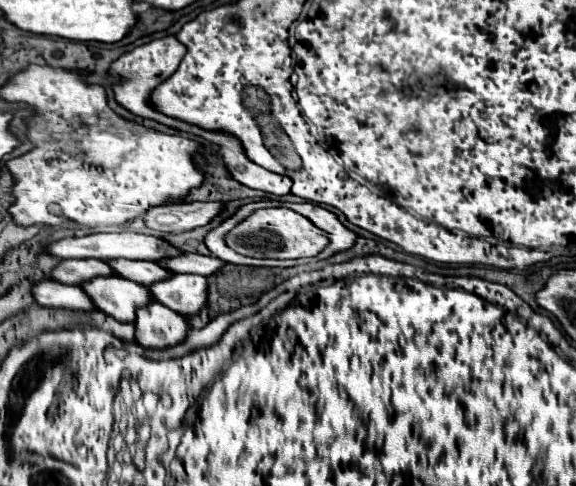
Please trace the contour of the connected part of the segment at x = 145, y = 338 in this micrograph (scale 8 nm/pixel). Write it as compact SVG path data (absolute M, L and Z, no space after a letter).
M150 303L150 307L140 307L134 327L136 327L134 341L140 347L150 347L150 349L174 347L182 343L184 337L190 333L186 317L170 311L160 303Z

